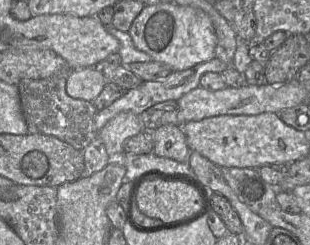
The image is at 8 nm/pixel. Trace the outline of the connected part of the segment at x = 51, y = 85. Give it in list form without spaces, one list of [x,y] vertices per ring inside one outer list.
[[[53,76],[45,79],[22,80],[17,86],[23,117],[30,134],[55,136],[80,151],[97,136],[94,131],[94,116],[98,111],[92,102],[75,99],[66,93],[64,76]]]

